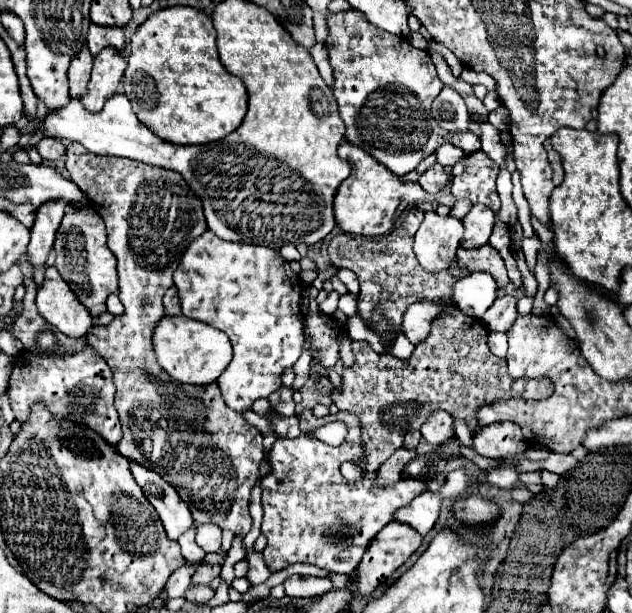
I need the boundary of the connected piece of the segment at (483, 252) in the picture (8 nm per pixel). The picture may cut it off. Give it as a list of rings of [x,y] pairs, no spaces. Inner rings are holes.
[[[489,245],[479,247],[479,249],[459,249],[457,265],[461,269],[465,269],[467,273],[475,273],[475,271],[491,273],[491,277],[495,277],[495,283],[499,285],[499,289],[507,287],[507,283],[509,283],[507,269],[505,269],[501,255],[495,253],[495,249]]]

